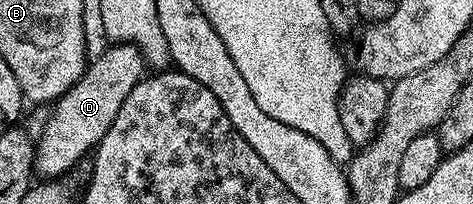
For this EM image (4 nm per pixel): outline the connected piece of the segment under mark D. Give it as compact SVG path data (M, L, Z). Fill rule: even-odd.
M132 43L108 45L108 48L89 62L82 77L59 99L51 104L52 112L46 115L44 127L34 143L34 171L45 180L55 180L63 171L79 161L86 152L91 152L110 129L122 101L130 97L130 89L145 78L144 55Z

